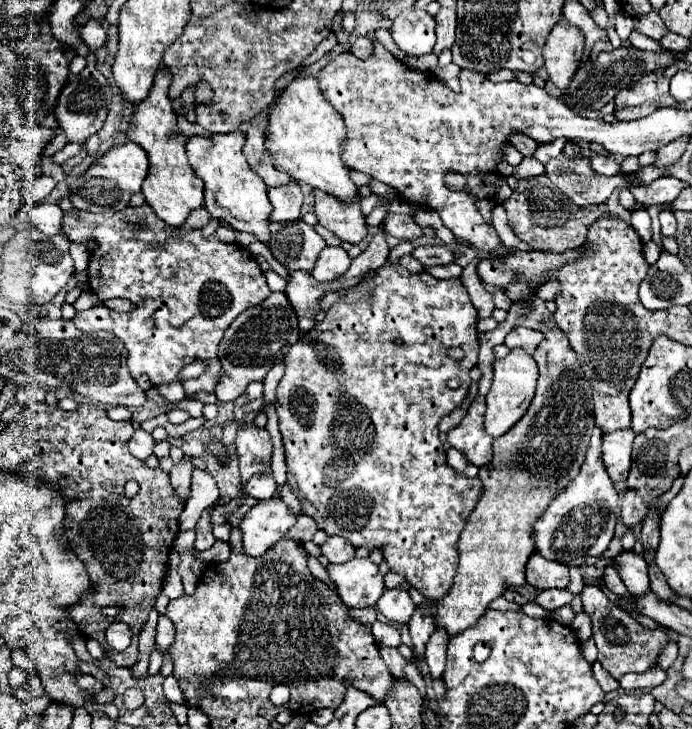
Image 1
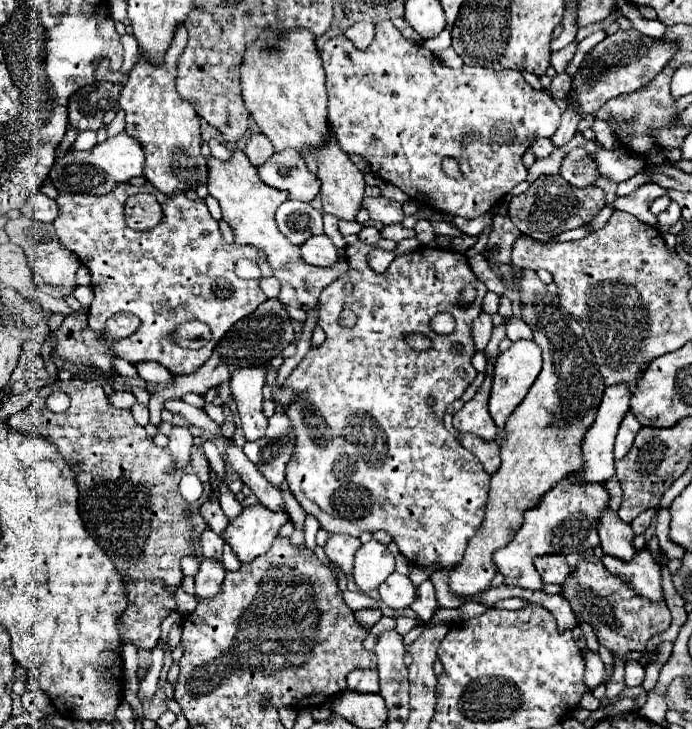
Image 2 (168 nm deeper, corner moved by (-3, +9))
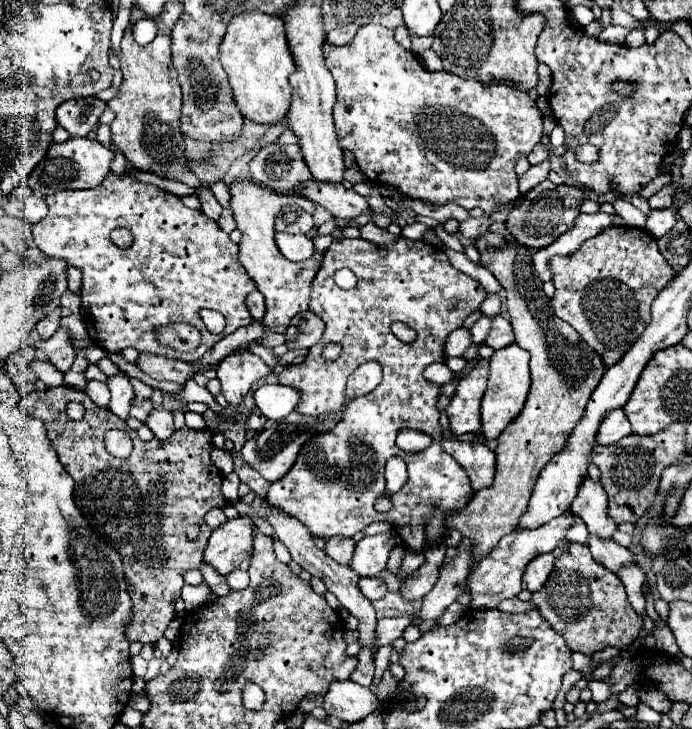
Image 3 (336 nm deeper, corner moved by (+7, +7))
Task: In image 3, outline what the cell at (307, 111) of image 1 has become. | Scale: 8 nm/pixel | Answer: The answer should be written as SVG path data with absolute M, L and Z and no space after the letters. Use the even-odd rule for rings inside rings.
M260 11L236 15L220 45L220 61L228 73L236 107L244 117L260 125L278 125L286 119L292 101L288 77L296 71L296 63L282 19L268 17Z

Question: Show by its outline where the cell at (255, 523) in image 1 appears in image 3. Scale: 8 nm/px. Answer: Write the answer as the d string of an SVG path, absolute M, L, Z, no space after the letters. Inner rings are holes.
M240 515L216 527L208 539L204 561L214 565L222 575L236 569L248 569L254 545L254 527L254 519L248 515Z

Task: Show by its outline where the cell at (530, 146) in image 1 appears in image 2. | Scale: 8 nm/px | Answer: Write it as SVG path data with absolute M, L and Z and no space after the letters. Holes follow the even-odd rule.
M536 139L532 143L532 153L536 155L536 159L544 159L554 151L554 143L550 139Z

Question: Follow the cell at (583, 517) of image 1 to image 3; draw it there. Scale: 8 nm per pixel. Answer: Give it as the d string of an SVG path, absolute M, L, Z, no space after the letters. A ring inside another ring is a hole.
M566 509L562 515L558 515L556 519L536 527L536 529L516 529L510 535L502 537L502 541L498 543L496 549L492 549L492 553L488 557L484 557L476 569L468 575L468 589L472 593L472 601L470 605L474 609L496 609L498 603L502 599L508 597L516 597L522 591L522 573L524 567L540 553L552 553L558 545L568 543L568 539L564 537L564 533L572 527L574 523L574 513L572 509Z

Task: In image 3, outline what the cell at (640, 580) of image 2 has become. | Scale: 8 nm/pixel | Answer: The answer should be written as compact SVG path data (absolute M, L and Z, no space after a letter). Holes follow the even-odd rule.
M590 537L588 547L592 551L594 561L604 565L610 571L620 571L620 569L636 563L632 551L618 545L616 541L596 541L596 537Z

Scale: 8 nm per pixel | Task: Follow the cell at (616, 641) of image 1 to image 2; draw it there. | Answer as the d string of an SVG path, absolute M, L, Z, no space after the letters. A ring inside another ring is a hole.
M598 557L580 559L576 563L576 569L566 577L562 583L562 597L570 603L572 613L578 621L590 623L594 627L594 633L598 637L598 643L608 647L620 663L616 663L612 679L606 683L606 699L616 699L620 691L624 689L624 663L622 659L630 651L644 651L650 637L654 637L660 631L666 631L670 627L670 611L666 603L650 603L648 599L642 599L634 589L626 587L622 579L606 571L602 561Z

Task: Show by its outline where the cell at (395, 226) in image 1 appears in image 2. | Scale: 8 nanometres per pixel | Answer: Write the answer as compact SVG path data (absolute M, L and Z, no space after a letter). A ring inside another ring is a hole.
M364 197L362 207L370 213L372 221L380 221L384 225L388 223L400 223L404 213L402 205L396 201L390 201L386 197Z

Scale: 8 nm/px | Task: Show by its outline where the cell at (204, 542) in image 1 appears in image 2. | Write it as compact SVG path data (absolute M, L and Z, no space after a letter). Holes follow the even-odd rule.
M206 529L202 533L202 557L204 559L222 559L222 547L224 547L224 541L220 535L216 535L214 531Z

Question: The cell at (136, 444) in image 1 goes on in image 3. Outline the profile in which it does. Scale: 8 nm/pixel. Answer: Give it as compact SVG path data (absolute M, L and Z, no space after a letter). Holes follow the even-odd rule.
M110 377L108 383L110 391L112 391L112 399L108 409L112 413L116 413L122 419L130 417L130 407L132 407L132 399L134 399L134 389L130 385L130 381L126 377Z

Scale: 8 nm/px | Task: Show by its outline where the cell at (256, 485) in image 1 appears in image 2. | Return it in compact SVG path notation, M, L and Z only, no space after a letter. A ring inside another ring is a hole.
M278 411L274 417L270 417L264 437L244 445L246 457L270 483L274 483L274 487L284 485L284 469L294 453L294 439L294 425L290 423L288 415Z

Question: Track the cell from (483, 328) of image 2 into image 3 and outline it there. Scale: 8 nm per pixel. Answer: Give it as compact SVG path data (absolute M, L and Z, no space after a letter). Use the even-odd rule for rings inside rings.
M458 327L458 329L454 329L454 331L448 335L448 339L446 339L446 355L448 355L448 357L464 355L470 345L472 345L470 329Z

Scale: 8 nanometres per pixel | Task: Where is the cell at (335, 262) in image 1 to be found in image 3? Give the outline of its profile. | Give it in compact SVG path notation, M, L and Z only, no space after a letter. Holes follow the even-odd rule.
M276 233L276 245L280 249L280 253L296 263L308 261L316 249L312 239L308 239L306 235L286 235L286 233Z

